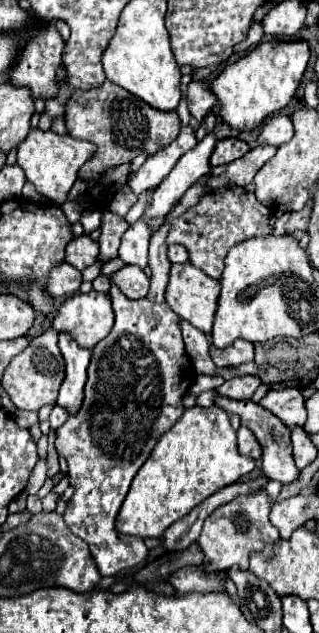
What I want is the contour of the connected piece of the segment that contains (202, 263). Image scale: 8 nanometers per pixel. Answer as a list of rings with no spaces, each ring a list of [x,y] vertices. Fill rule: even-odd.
[[[222,187],[222,191],[210,191],[200,199],[192,211],[184,213],[176,223],[172,223],[172,231],[168,233],[168,245],[184,245],[188,251],[188,259],[192,265],[202,269],[212,279],[220,279],[224,269],[224,257],[226,253],[246,241],[254,239],[258,235],[270,235],[274,231],[274,215],[256,201],[254,193],[244,187]]]

